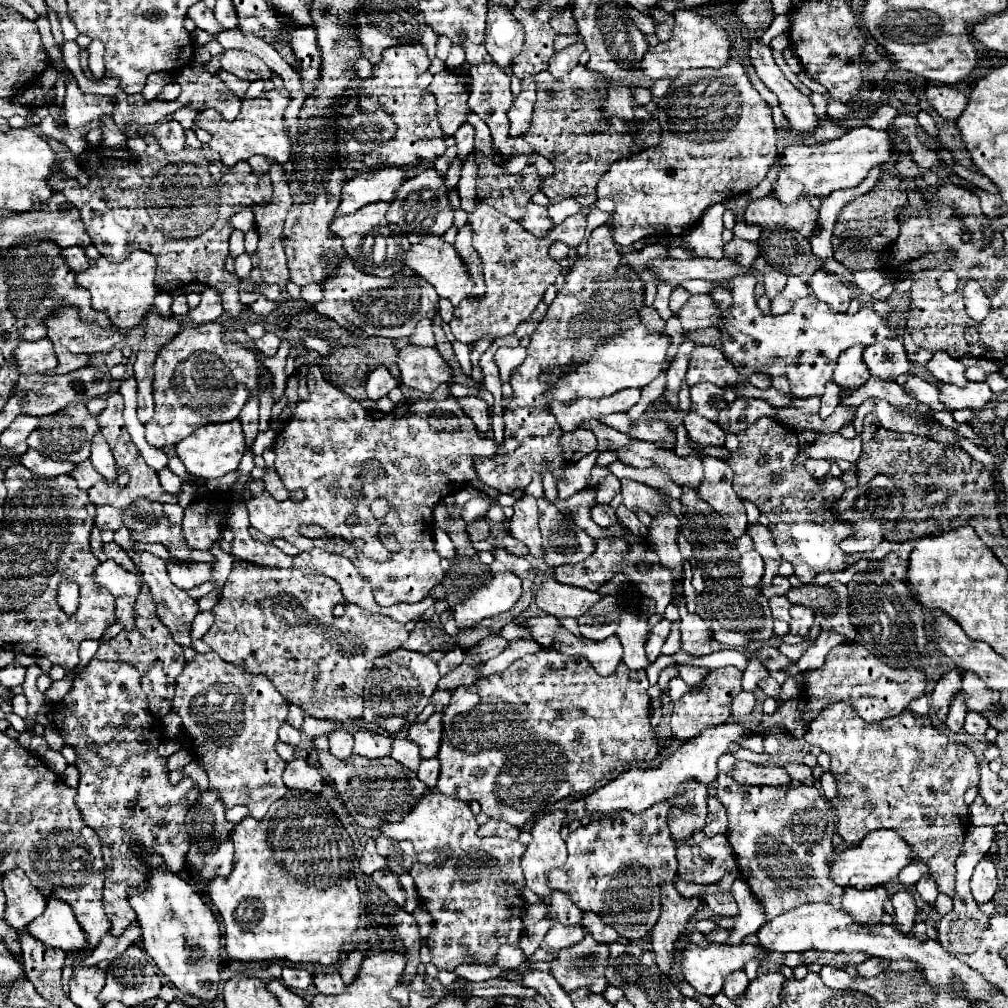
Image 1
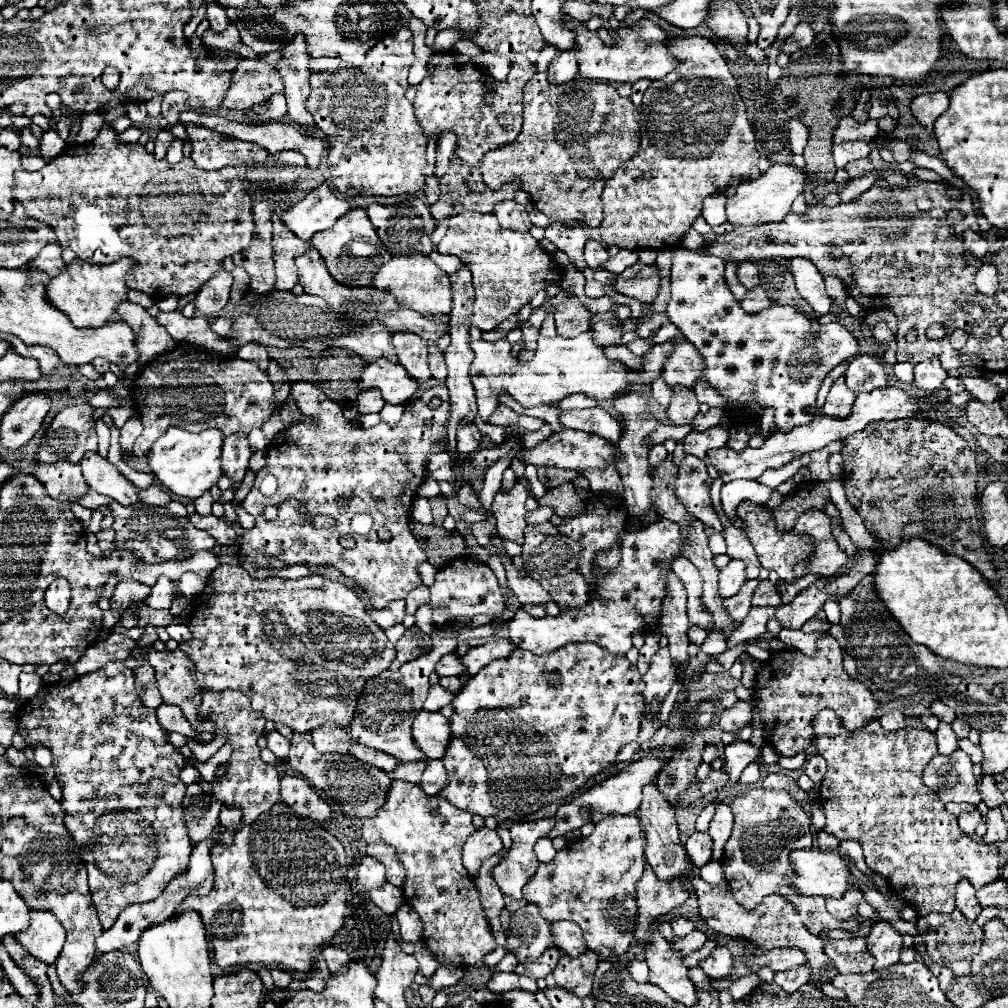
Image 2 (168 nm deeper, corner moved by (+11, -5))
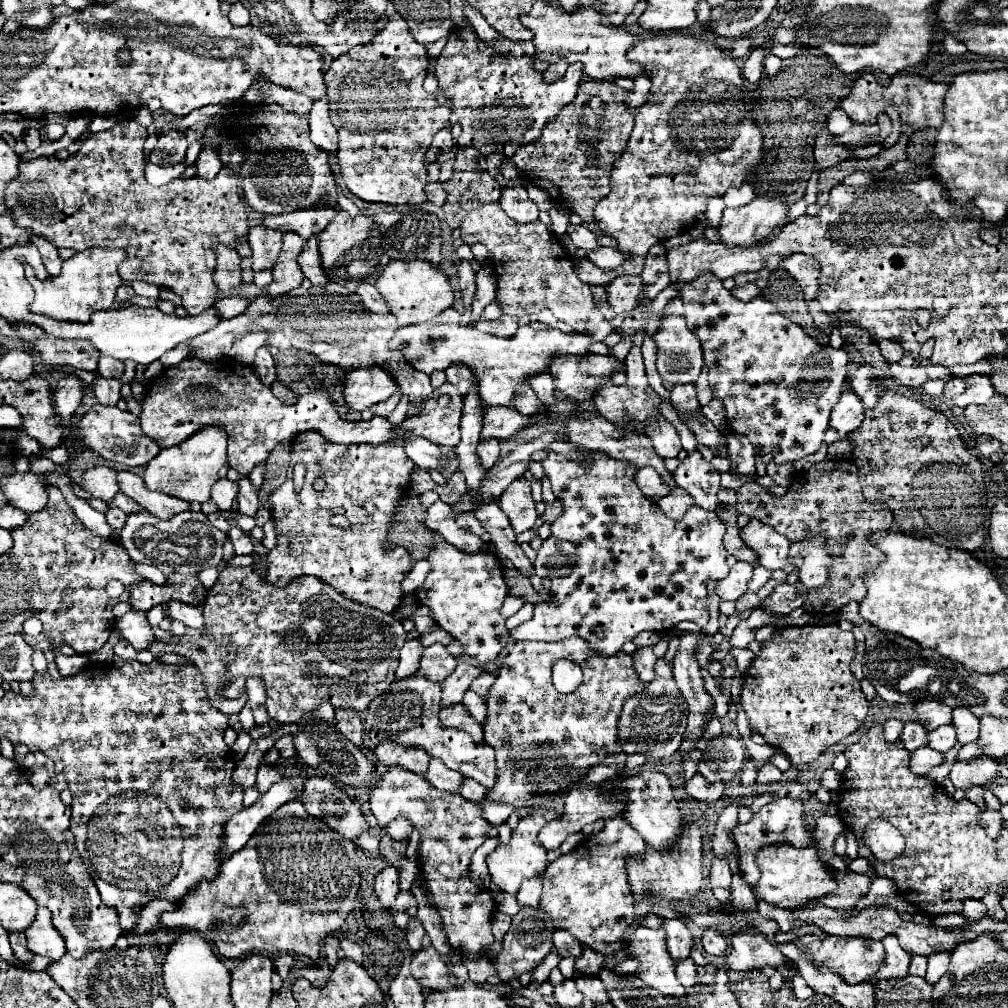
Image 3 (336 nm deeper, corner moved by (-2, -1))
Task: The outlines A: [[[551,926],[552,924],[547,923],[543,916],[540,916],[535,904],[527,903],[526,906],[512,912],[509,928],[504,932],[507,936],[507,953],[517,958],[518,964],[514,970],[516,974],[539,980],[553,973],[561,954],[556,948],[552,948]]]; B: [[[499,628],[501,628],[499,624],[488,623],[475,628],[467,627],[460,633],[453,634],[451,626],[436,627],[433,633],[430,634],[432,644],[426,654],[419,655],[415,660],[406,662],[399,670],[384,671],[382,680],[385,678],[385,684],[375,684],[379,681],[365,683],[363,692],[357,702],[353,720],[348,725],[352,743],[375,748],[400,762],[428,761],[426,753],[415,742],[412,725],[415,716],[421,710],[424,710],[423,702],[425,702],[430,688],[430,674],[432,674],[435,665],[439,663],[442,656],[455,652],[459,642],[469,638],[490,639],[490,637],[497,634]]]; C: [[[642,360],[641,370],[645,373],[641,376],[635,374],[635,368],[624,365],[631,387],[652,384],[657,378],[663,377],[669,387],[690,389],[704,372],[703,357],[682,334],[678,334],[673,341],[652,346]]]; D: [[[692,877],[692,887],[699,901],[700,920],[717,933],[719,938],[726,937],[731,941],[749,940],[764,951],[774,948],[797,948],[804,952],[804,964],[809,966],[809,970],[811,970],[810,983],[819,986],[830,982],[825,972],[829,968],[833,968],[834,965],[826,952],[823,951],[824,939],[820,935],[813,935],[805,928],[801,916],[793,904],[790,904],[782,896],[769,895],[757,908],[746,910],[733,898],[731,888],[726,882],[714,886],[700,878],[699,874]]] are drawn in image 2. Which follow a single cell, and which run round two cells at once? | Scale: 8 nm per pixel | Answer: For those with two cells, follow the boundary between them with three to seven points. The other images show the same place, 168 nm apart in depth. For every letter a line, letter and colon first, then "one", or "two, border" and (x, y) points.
A: two, border (551, 947), (537, 959), (518, 963)
B: one
C: two, border (672, 341), (671, 350), (663, 360), (660, 369), (662, 376)
D: one

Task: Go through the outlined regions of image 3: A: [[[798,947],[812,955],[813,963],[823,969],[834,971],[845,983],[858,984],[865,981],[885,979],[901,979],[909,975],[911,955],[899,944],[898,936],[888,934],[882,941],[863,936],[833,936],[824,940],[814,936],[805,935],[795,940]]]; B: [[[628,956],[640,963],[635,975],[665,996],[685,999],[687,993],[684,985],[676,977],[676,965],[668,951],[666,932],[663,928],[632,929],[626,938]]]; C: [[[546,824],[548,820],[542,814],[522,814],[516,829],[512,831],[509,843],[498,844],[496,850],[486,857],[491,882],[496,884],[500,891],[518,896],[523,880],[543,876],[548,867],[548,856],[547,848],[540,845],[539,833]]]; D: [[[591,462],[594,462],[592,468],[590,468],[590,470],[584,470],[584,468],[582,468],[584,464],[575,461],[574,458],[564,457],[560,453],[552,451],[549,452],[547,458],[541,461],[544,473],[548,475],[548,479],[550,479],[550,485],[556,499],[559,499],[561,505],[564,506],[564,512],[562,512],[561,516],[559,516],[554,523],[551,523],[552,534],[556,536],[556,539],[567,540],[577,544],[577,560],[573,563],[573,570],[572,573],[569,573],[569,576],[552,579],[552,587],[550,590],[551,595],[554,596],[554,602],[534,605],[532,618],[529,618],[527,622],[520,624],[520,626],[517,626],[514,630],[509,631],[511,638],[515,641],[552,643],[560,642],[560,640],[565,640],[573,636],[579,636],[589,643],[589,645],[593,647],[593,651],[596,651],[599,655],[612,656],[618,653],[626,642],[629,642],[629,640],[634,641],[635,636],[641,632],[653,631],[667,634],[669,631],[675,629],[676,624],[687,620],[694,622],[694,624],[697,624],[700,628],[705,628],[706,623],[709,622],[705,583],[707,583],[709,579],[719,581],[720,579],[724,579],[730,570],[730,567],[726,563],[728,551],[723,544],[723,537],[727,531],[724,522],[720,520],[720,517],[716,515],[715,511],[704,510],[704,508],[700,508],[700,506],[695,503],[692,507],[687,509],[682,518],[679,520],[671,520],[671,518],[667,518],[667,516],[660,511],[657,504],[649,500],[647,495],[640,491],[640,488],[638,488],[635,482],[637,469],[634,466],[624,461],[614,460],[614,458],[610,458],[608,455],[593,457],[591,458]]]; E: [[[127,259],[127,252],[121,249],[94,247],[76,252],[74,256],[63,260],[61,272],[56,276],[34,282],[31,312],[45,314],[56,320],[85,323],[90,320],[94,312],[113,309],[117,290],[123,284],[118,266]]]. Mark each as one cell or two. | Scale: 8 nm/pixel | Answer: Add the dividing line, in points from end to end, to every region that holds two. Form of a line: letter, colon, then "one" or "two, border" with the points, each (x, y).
A: two, border (882, 941), (885, 956), (875, 972), (874, 980)
B: one
C: one
D: one
E: one

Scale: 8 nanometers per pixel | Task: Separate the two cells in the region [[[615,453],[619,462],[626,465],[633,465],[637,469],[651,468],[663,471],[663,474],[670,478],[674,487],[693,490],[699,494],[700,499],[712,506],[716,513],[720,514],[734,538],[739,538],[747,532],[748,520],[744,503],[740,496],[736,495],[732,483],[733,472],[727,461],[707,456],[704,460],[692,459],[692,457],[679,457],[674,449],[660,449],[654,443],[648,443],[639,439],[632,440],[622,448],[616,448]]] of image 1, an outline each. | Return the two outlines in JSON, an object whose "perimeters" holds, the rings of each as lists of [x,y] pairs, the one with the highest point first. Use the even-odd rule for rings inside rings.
{"perimeters":[[[[639,439],[632,440],[622,448],[616,448],[619,462],[633,465],[637,469],[651,468],[663,471],[674,487],[693,490],[699,493],[704,479],[703,460],[692,457],[679,457],[674,449],[660,449],[654,443]]],[[[707,456],[703,460],[704,479],[702,479],[700,499],[712,506],[720,514],[734,538],[747,532],[748,520],[744,503],[736,495],[732,483],[733,472],[727,461]]]]}

